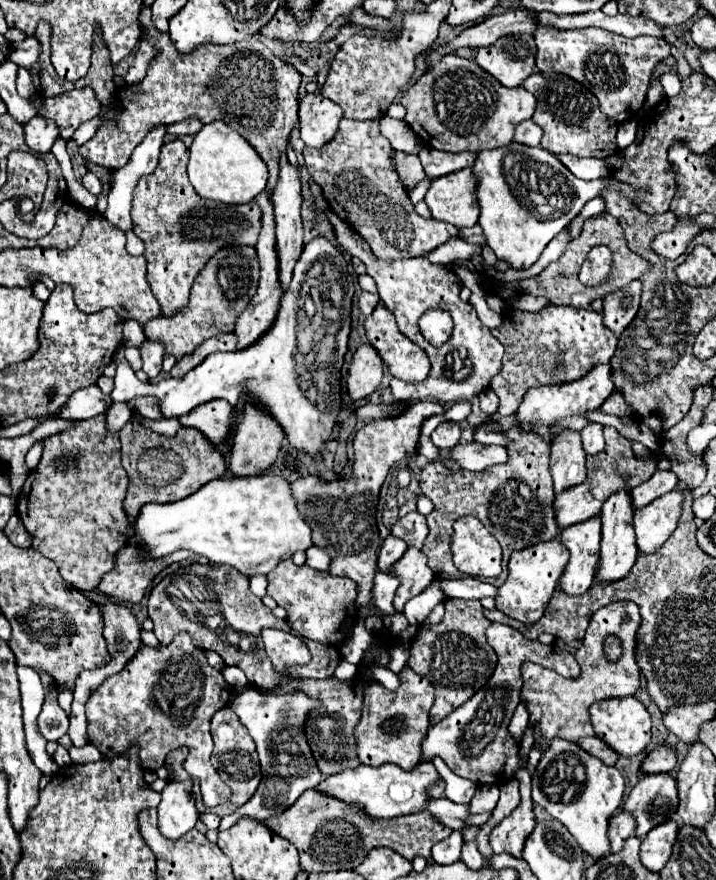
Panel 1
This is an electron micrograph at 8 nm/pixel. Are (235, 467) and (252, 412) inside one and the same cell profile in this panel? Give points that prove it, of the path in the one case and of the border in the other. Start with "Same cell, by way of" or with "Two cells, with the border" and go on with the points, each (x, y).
Same cell, by way of (243, 440)

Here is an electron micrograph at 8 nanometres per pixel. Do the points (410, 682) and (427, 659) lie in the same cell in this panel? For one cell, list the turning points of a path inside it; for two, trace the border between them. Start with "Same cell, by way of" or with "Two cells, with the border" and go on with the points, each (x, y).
Two cells, with the border (407, 664), (417, 675), (425, 677), (427, 681), (433, 684), (435, 700), (429, 713), (430, 726)

